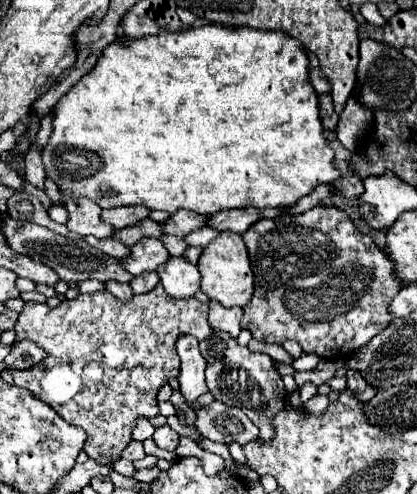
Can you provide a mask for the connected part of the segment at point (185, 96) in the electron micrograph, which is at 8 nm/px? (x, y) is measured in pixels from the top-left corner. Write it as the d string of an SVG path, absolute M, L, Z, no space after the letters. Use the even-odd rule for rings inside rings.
M205 24L201 28L193 28L193 30L187 30L187 32L163 32L159 36L149 36L145 40L129 40L127 46L121 46L119 42L111 42L103 54L99 56L97 64L93 70L89 70L89 74L85 74L71 90L69 94L65 94L59 104L55 106L55 120L53 120L53 134L47 142L47 146L43 148L43 164L45 164L45 172L47 172L47 178L51 178L59 190L63 192L71 192L73 196L87 196L91 198L93 202L97 202L101 208L115 208L115 206L147 206L147 208L153 208L153 210L167 210L167 212L177 212L181 208L185 210L195 210L199 214L215 214L215 212L221 212L221 210L233 210L233 208L247 208L247 206L255 206L255 208L289 208L289 206L295 206L297 200L301 196L307 196L313 192L315 186L319 184L331 184L331 182L337 182L341 178L341 170L337 168L337 162L335 162L335 152L333 148L329 148L329 142L323 134L323 122L319 118L319 96L309 80L309 58L307 58L307 52L303 48L303 44L293 38L293 36L287 36L283 32L275 32L275 30L259 30L259 28L251 28L251 26L217 26L217 24Z

